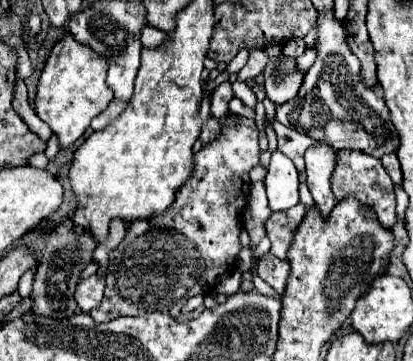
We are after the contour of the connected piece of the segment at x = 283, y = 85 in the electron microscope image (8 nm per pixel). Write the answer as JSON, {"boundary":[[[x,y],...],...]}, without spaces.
{"boundary":[[[279,56],[277,60],[271,60],[265,68],[265,90],[267,98],[273,104],[285,104],[293,96],[297,96],[297,90],[301,88],[303,74],[295,72],[295,60],[287,60]]]}

